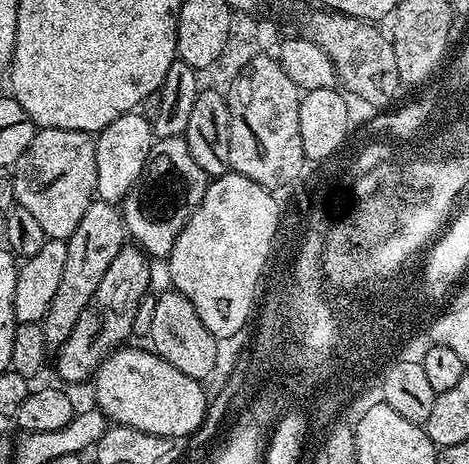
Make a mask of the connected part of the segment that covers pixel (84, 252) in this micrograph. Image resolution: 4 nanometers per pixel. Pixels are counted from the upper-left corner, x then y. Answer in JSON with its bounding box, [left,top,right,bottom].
[42,198,129,348]

